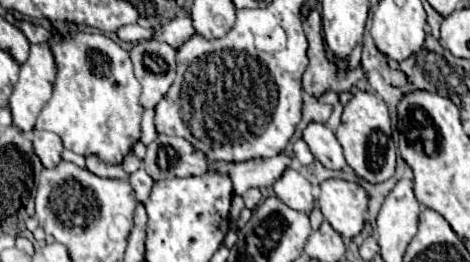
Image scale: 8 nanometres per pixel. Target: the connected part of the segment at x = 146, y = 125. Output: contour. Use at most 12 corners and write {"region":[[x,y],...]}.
{"region":[[145,109],[141,141],[149,145],[155,137],[153,109]]}

